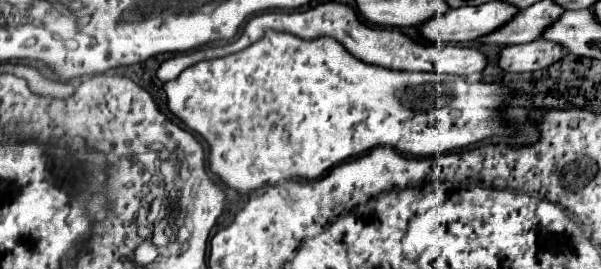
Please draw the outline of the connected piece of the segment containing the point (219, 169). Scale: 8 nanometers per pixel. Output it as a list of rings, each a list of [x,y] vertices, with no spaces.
[[[268,33],[254,45],[246,47],[244,51],[220,57],[220,59],[208,59],[200,61],[188,69],[184,69],[174,81],[168,81],[164,85],[164,91],[168,95],[168,109],[180,117],[181,122],[192,132],[204,137],[210,143],[210,170],[217,178],[228,183],[230,187],[238,191],[252,191],[258,189],[266,183],[276,183],[281,179],[291,179],[301,177],[301,179],[314,180],[320,178],[326,171],[337,164],[340,164],[354,155],[360,155],[372,147],[378,145],[392,145],[392,149],[400,151],[405,155],[415,157],[428,157],[442,155],[452,149],[466,147],[470,143],[482,141],[490,135],[500,135],[500,133],[512,133],[508,127],[504,127],[504,121],[498,113],[498,109],[506,103],[510,89],[502,85],[492,85],[492,83],[468,83],[464,77],[456,75],[440,75],[440,73],[404,73],[404,71],[390,71],[390,69],[376,69],[376,65],[364,65],[362,61],[356,61],[344,47],[340,47],[338,41],[332,41],[330,37],[322,37],[320,41],[300,41],[294,39],[288,33]]]

